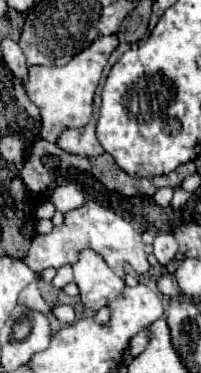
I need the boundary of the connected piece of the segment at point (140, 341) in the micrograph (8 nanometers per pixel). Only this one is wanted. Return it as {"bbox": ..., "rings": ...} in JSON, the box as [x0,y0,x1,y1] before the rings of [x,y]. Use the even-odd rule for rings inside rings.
{"bbox":[129,330,147,356],"rings":[[[141,330],[137,336],[133,336],[133,340],[131,340],[131,344],[129,344],[129,352],[133,354],[133,356],[137,356],[137,354],[141,354],[143,352],[143,348],[147,346],[147,330]]]}

